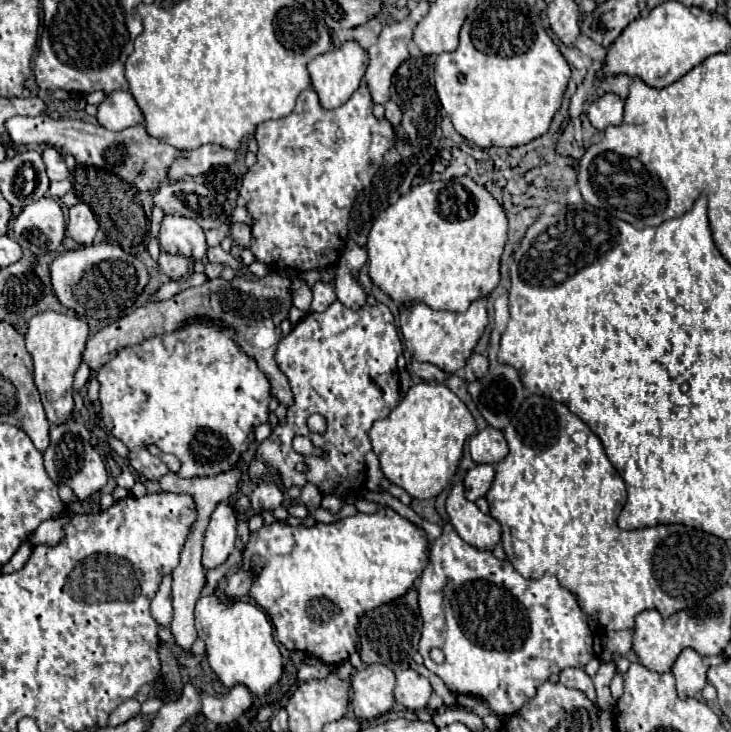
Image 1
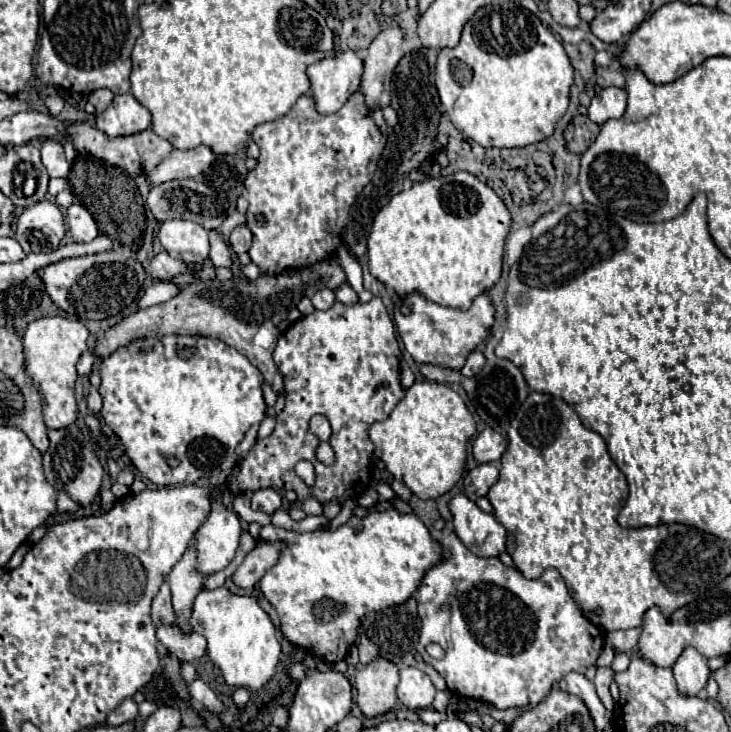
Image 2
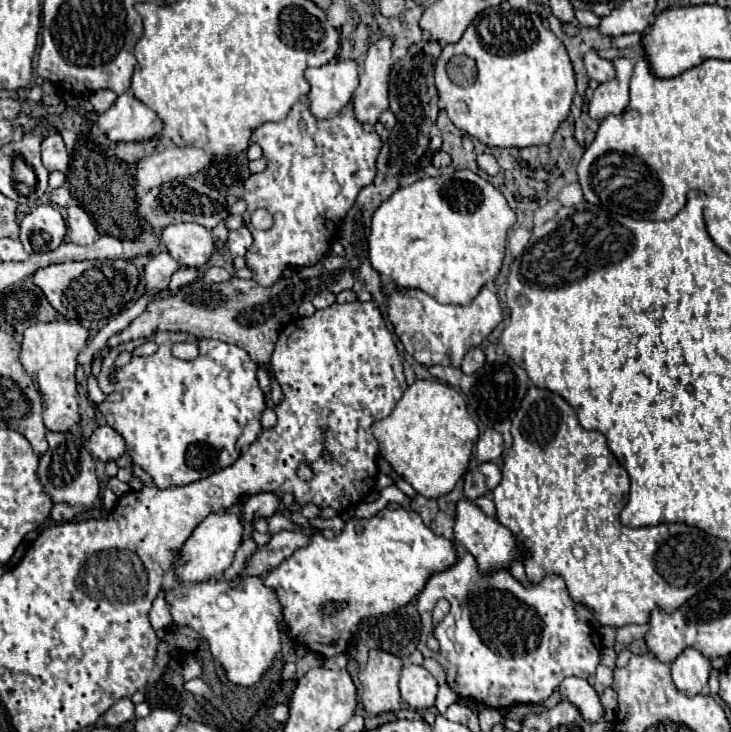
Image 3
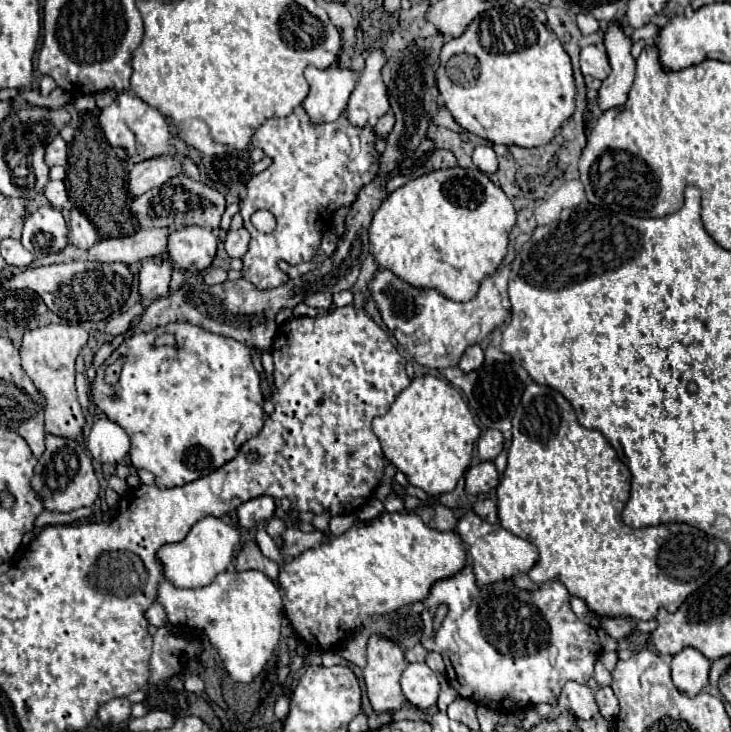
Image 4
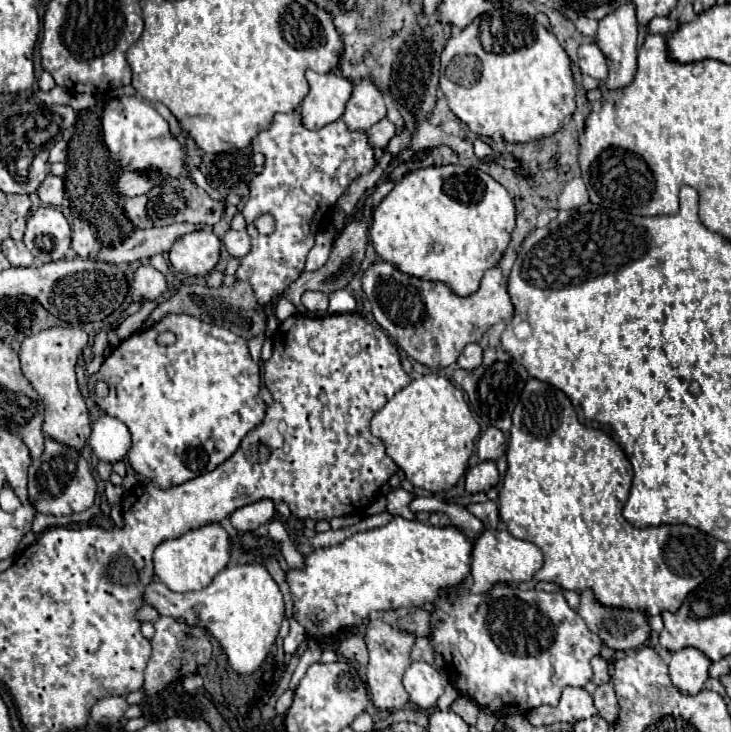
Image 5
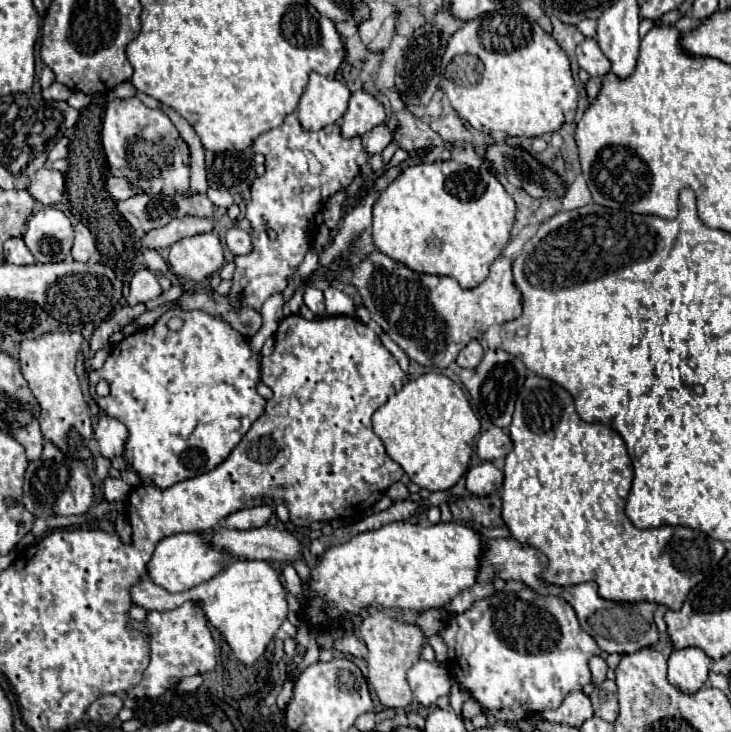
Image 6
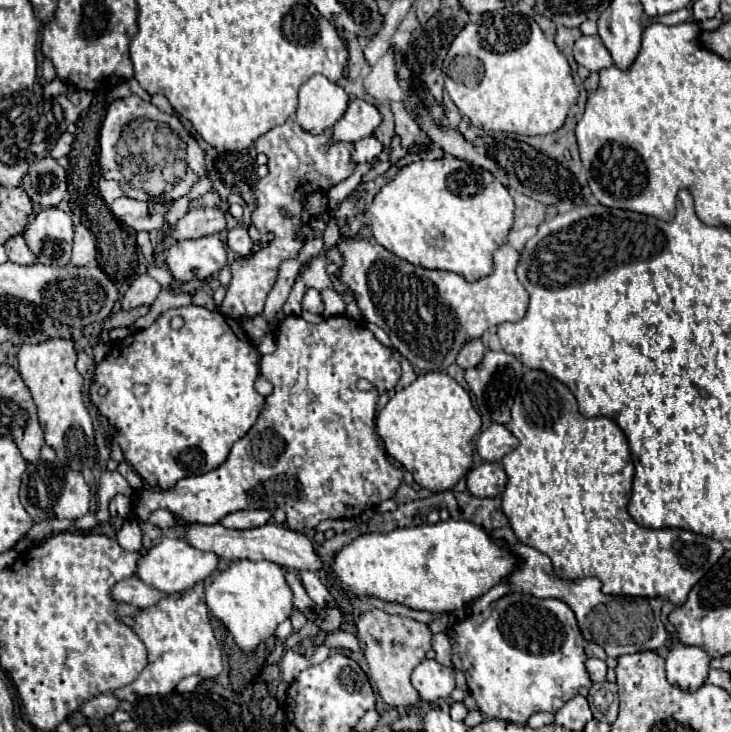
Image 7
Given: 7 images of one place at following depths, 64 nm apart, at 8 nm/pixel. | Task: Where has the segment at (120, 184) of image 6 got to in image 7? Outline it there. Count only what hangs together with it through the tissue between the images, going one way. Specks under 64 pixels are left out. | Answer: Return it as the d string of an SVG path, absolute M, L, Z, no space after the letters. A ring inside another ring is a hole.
M104 178L98 180L98 192L100 192L100 196L102 196L106 202L112 202L114 198L124 196L124 192L122 192L122 188L120 188L118 182L114 182L114 180L104 180Z

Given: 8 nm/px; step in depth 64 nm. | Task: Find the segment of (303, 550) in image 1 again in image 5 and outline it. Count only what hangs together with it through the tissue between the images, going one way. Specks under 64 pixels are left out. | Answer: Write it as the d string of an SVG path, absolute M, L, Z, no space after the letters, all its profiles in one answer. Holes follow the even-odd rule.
M394 516L386 526L358 532L338 546L318 548L306 556L306 570L292 570L286 576L294 600L294 618L304 626L308 636L322 640L352 626L352 620L356 618L364 620L372 610L422 608L426 604L434 604L440 600L440 594L468 580L472 546L472 540L456 526L440 528Z

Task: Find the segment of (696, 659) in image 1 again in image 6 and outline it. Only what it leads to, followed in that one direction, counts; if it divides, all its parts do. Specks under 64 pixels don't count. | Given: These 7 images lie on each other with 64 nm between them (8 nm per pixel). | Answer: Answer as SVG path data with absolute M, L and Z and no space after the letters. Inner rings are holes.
M700 648L672 650L668 656L668 682L682 692L698 692L706 680L712 660Z

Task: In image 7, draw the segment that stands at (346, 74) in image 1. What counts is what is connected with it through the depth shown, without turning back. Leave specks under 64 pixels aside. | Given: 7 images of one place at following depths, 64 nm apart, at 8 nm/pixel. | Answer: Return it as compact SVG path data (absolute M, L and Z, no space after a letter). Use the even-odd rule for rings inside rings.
M322 74L312 76L300 88L300 106L296 122L310 134L320 134L332 128L346 112L348 96L344 88L332 84Z

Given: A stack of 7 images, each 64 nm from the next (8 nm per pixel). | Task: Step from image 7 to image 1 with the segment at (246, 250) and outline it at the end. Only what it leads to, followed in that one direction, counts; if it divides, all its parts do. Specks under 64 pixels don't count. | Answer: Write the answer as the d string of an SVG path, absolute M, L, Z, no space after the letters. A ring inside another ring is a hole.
M232 224L232 238L234 238L234 242L236 242L236 246L240 250L248 248L250 246L250 240L252 240L250 226L248 224Z

